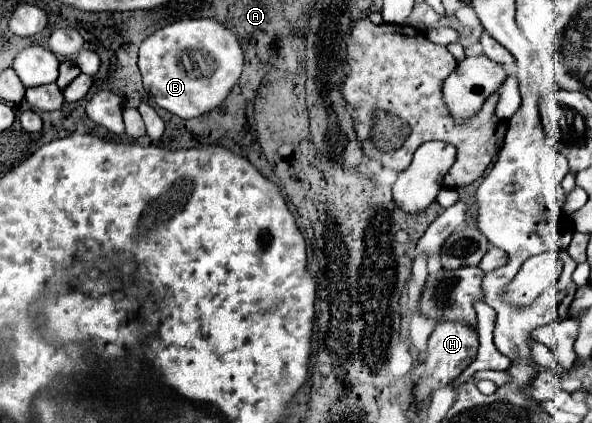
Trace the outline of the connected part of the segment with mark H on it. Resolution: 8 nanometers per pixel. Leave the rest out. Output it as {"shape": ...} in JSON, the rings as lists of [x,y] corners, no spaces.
{"shape":[[[439,321],[429,337],[427,367],[415,385],[413,391],[415,399],[417,401],[429,399],[437,387],[449,385],[477,357],[477,349],[479,349],[479,337],[471,325],[465,325],[463,321]]]}

